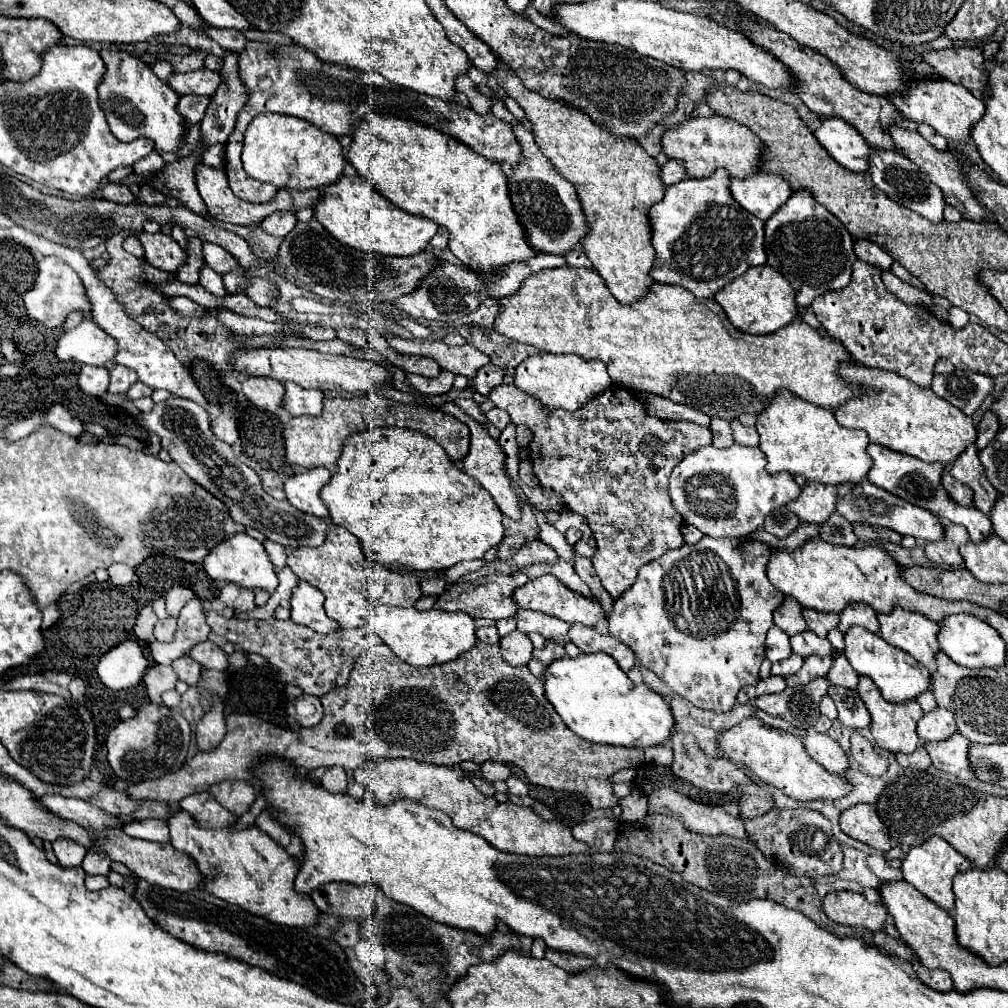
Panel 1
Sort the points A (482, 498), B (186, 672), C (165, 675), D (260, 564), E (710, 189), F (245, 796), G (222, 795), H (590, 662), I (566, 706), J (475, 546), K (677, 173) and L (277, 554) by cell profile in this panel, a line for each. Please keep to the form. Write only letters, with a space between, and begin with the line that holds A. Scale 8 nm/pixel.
A J
B
C
D
E
F G
H I
K
L

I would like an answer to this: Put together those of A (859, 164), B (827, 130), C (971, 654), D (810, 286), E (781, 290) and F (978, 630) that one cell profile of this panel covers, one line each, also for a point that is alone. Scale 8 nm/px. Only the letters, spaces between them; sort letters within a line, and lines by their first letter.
A B
C F
D
E

